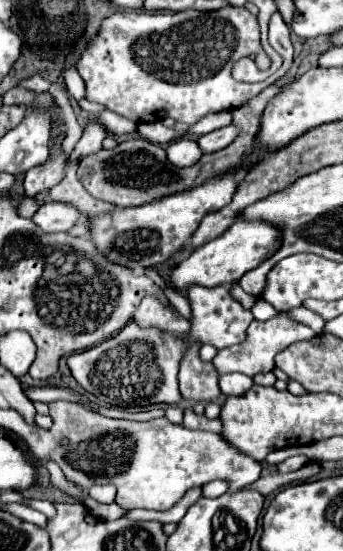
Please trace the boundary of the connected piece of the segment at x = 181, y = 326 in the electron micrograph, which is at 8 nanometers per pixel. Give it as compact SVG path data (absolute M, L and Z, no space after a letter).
M146 296L140 302L138 310L134 312L134 320L138 320L142 326L156 326L174 334L186 332L190 328L190 322L184 316L180 316L172 306L162 304L156 296Z

